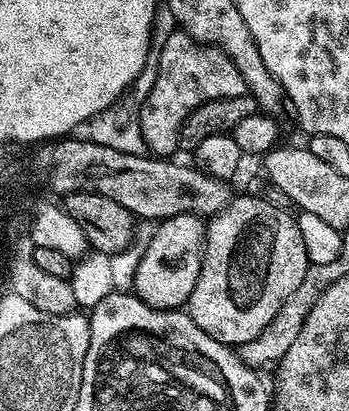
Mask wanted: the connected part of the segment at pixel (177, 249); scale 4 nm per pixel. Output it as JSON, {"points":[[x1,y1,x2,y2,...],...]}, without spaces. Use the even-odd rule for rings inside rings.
{"points":[[194,213,172,215,157,222,154,234,141,250,134,272,133,292,154,309,178,311,189,302,202,266,207,222]]}

